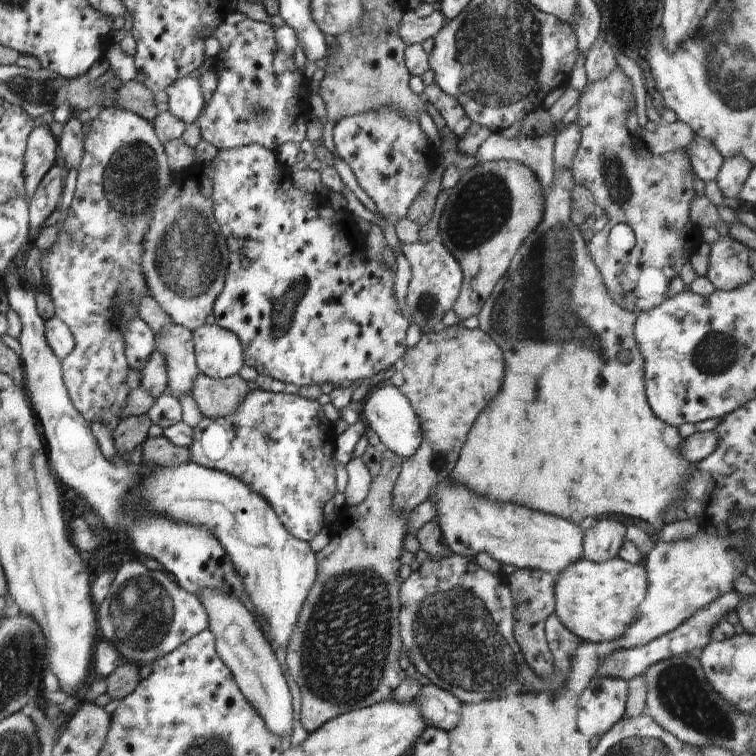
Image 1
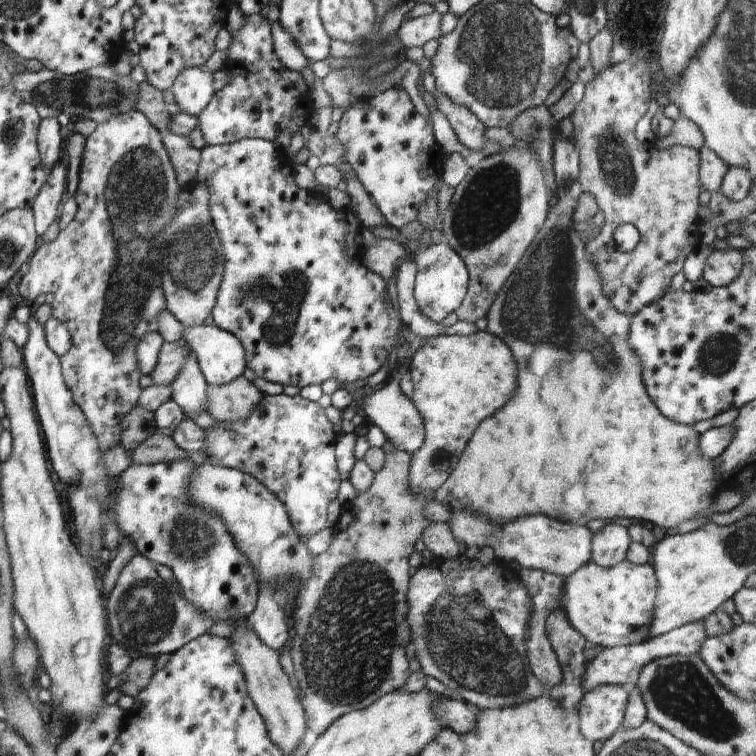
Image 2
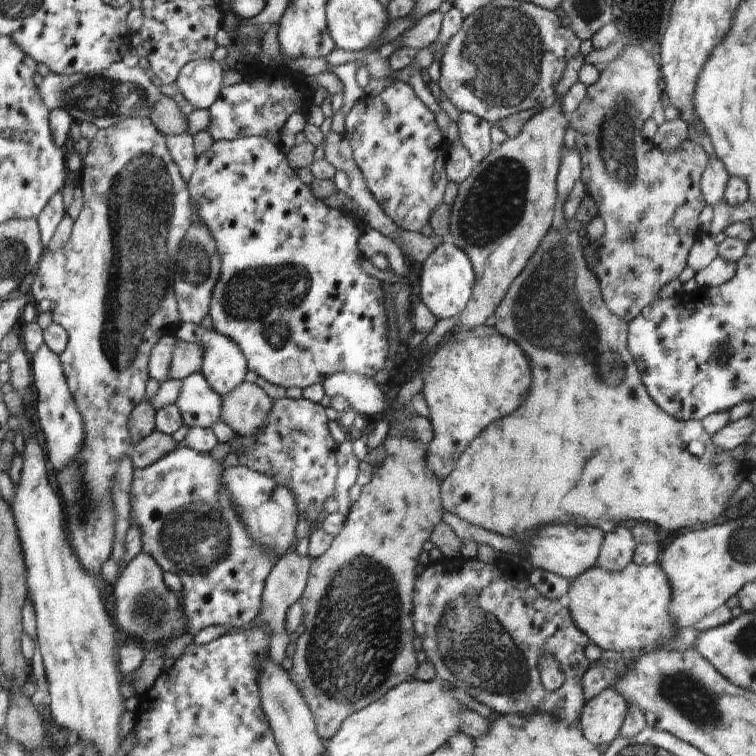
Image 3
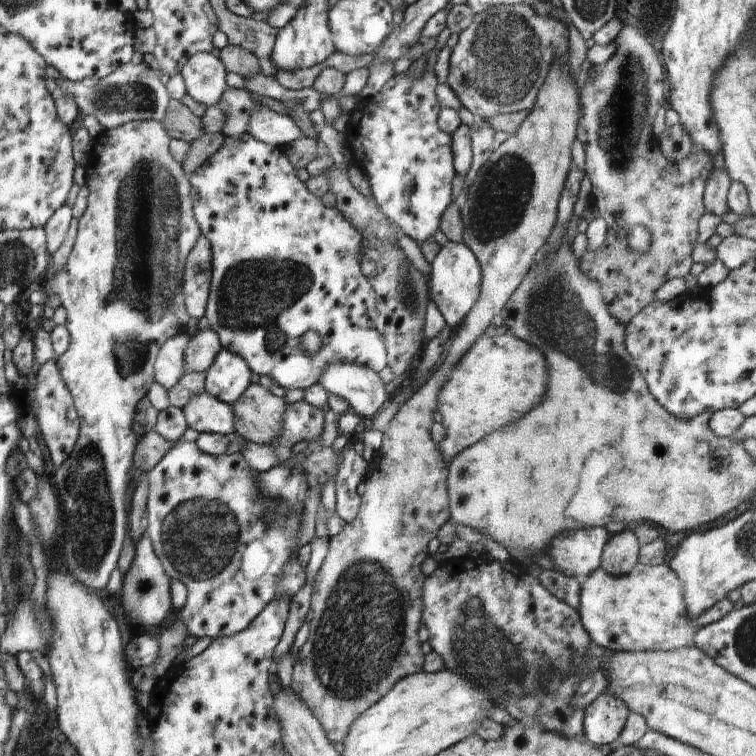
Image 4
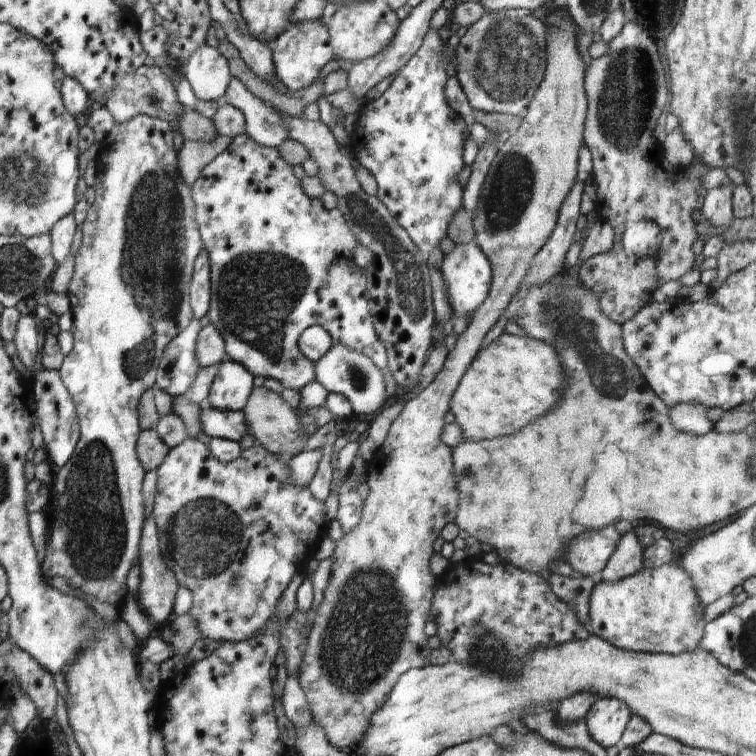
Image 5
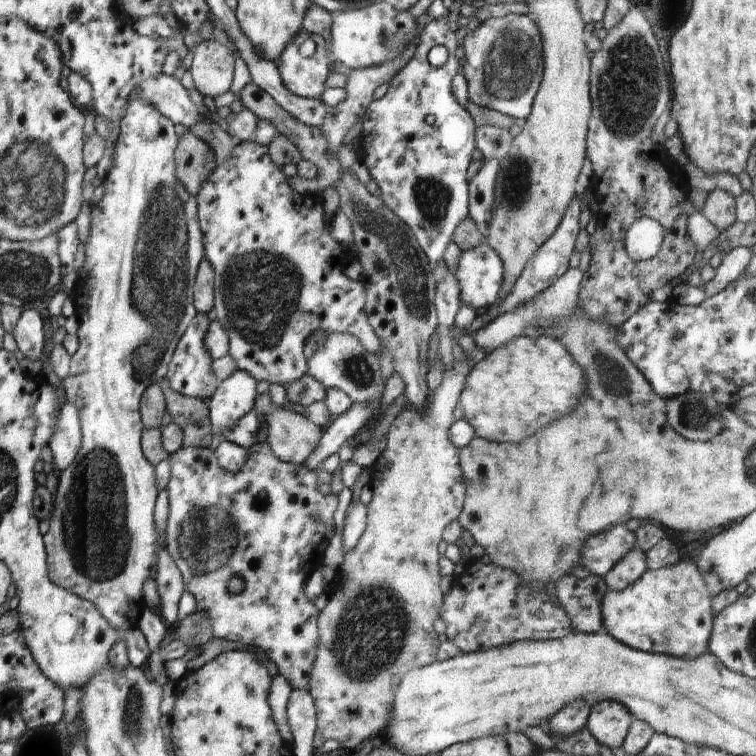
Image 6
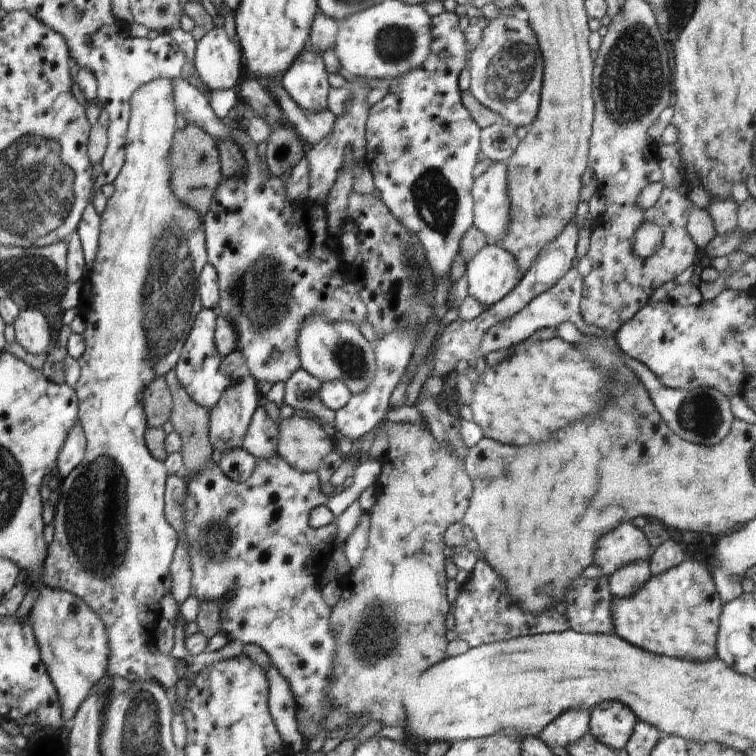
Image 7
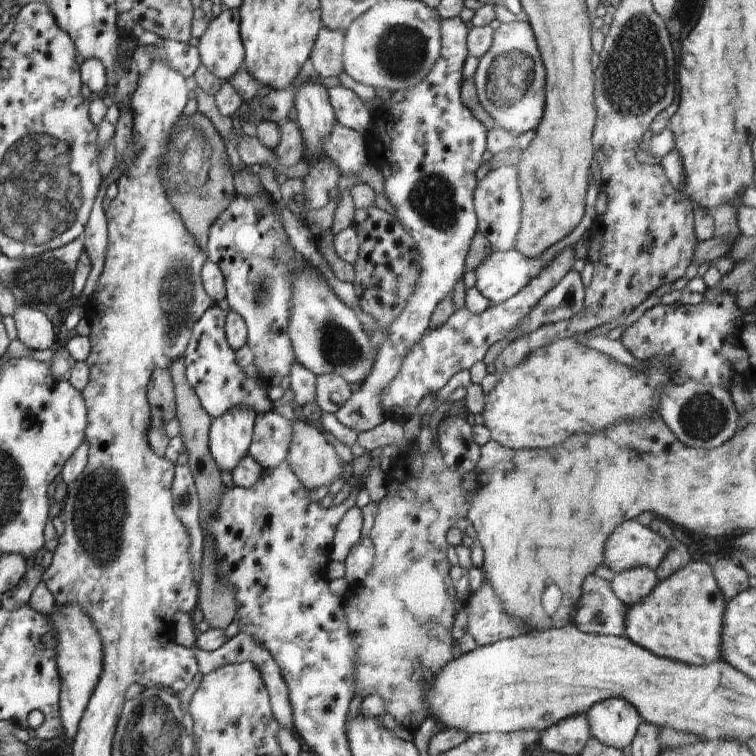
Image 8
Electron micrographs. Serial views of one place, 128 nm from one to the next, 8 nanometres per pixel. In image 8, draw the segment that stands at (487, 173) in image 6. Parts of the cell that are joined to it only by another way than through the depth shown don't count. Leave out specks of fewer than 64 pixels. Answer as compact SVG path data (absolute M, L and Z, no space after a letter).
M501 165L478 181L473 194L473 206L477 217L477 230L495 251L514 250L516 236L522 222L522 194L518 186L518 168Z

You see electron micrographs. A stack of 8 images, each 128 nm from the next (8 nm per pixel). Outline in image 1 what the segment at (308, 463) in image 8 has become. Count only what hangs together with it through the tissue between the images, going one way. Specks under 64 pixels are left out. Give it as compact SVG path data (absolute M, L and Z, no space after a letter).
M198 373L189 393L203 416L215 419L235 411L252 387L240 375L217 379Z

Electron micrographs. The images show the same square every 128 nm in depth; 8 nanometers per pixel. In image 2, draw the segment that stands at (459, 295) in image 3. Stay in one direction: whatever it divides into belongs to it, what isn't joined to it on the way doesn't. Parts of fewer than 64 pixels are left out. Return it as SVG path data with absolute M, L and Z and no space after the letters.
M446 241L426 246L426 248L419 246L413 250L413 254L413 261L417 266L413 288L415 301L425 317L440 323L462 304L469 283L468 269L463 258L460 258Z

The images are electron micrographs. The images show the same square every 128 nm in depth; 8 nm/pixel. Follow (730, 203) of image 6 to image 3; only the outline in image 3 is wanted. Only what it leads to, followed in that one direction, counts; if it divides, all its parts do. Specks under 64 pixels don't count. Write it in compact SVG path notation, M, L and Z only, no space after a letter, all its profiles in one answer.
M718 157L709 158L700 181L700 190L706 204L713 207L723 199L729 175L724 163Z

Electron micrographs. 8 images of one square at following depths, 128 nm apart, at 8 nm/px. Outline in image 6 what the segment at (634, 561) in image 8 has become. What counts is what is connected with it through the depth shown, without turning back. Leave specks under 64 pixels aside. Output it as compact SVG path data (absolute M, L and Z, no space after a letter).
M625 524L613 526L586 540L581 566L593 575L604 576L634 546L634 532Z

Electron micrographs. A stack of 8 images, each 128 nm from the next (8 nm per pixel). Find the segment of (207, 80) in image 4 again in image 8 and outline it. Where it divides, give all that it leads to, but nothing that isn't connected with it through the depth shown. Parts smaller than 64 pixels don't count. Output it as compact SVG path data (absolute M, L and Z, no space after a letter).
M238 8L222 10L199 38L197 48L201 65L222 81L232 80L245 61L240 20Z

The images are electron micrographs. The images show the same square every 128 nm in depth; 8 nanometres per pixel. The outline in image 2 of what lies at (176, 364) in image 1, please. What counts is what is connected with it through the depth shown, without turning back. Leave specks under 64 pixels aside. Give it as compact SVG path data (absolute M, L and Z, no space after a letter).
M190 349L187 352L184 366L172 381L171 398L185 412L186 418L192 418L197 412L207 410L207 382L200 370L196 355Z

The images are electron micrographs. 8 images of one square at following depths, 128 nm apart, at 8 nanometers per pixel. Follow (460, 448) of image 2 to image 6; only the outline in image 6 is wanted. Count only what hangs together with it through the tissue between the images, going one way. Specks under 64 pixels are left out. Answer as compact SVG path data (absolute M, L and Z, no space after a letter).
M520 335L512 338L495 348L494 350L488 352L483 360L478 362L475 366L471 368L471 371L468 373L468 376L465 380L464 390L460 395L459 407L463 411L463 419L472 426L475 432L476 437L480 437L490 441L496 441L497 443L509 442L509 443L519 443L522 439L526 437L531 437L534 432L538 432L542 426L546 426L548 422L560 418L560 416L566 416L570 414L572 408L576 406L576 403L579 403L579 400L583 397L583 392L585 391L586 386L585 374L583 369L580 368L579 364L576 364L576 361L572 358L572 355L566 350L565 346L560 344L560 341L552 336L539 336L536 340L534 338Z

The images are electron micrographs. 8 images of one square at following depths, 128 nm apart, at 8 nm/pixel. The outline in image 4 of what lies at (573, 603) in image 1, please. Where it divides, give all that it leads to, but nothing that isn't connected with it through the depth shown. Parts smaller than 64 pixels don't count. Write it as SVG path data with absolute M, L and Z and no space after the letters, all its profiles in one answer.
M666 563L656 566L637 564L628 574L609 575L600 566L593 570L581 584L579 612L584 630L592 642L618 651L662 651L679 649L693 644L696 624L688 618L681 580Z

